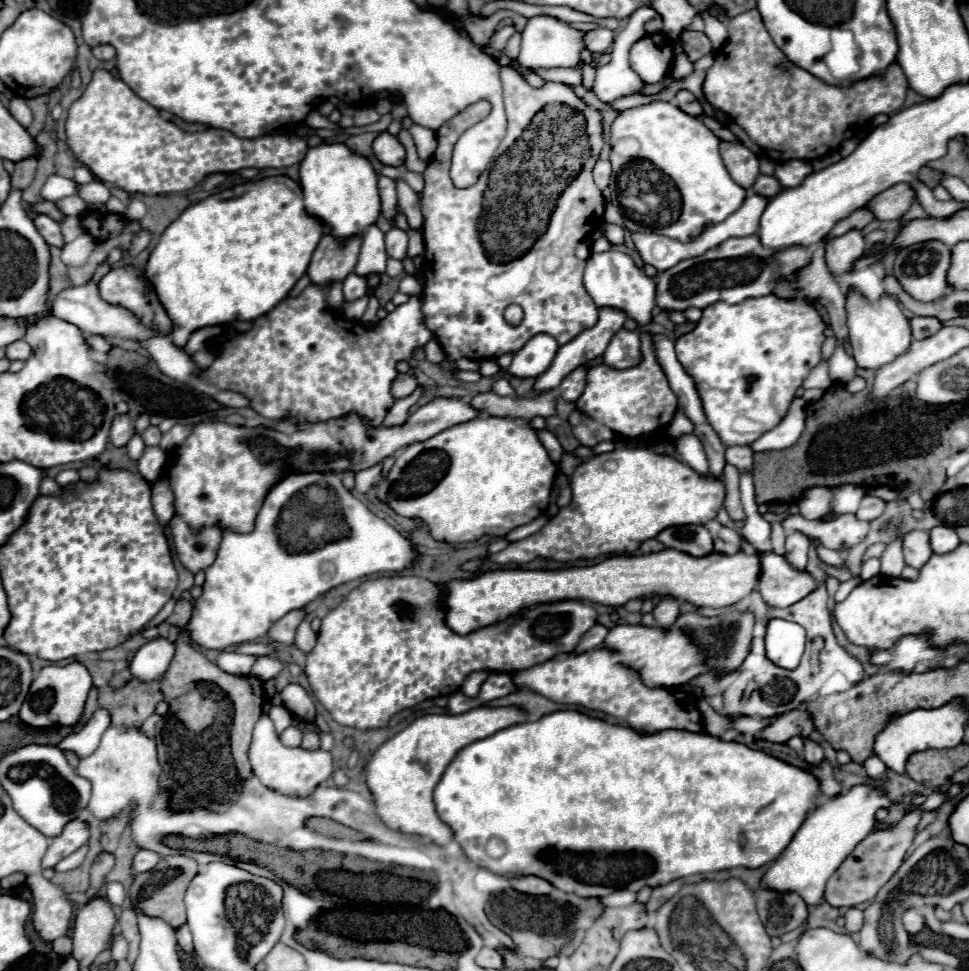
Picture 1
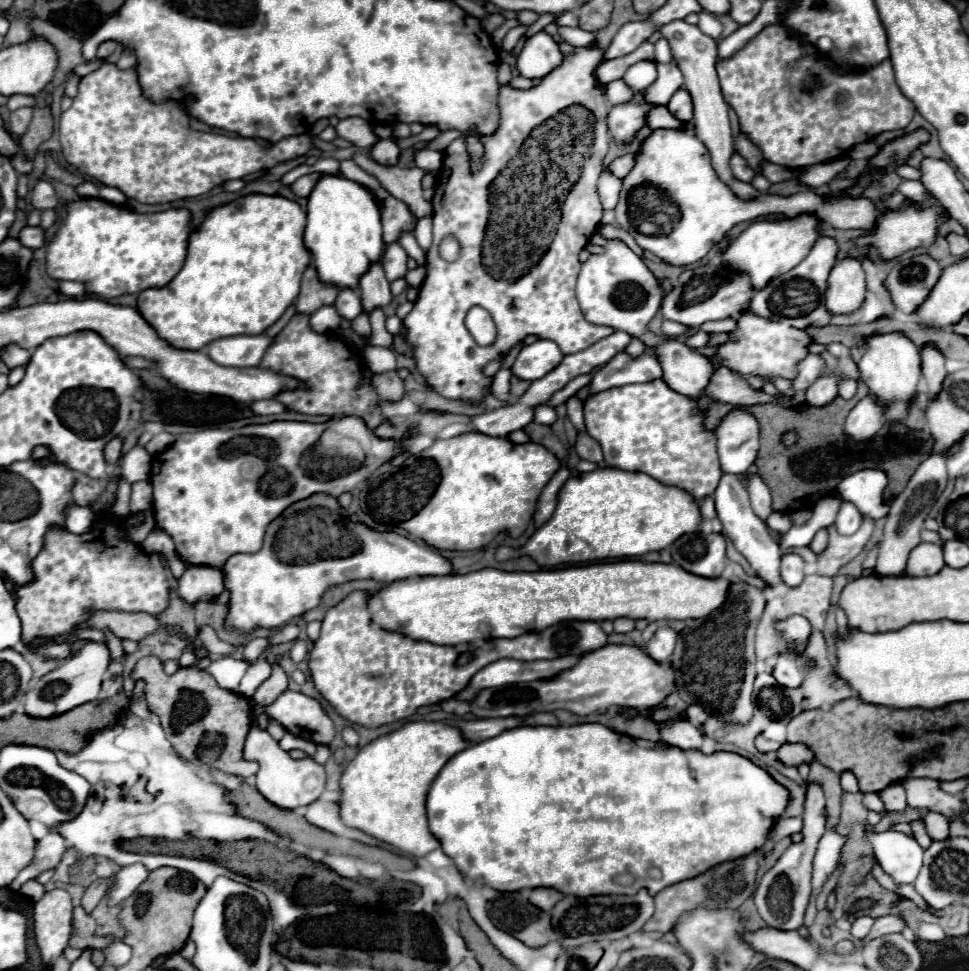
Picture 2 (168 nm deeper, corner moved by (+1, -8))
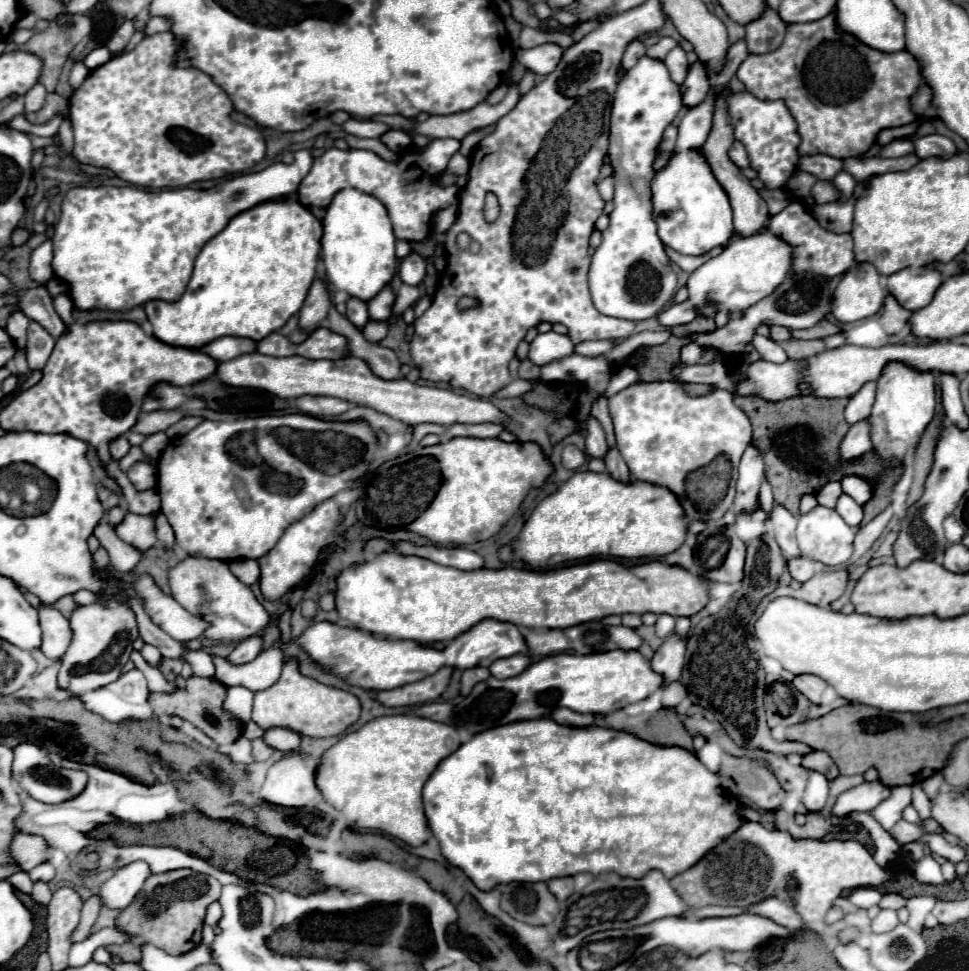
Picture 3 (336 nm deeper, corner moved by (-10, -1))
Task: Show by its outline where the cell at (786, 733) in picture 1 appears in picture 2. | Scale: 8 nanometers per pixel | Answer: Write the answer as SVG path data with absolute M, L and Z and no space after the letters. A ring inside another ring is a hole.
M783 744L777 750L777 758L787 766L799 766L801 762L811 762L813 752L805 744Z

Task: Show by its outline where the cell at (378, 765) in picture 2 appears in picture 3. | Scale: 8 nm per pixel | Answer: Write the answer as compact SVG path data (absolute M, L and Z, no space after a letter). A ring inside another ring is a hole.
M386 715L364 723L358 731L346 733L334 743L316 767L316 787L322 799L344 813L350 821L364 829L380 829L408 845L422 845L430 833L424 821L424 805L420 805L420 789L432 775L436 765L460 747L458 731L452 725L436 723L416 715Z

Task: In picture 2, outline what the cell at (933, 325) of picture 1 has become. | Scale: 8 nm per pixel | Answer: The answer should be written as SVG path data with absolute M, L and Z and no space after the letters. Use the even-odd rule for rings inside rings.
M929 342L921 346L921 366L923 366L923 376L929 384L929 396L933 398L941 390L941 380L947 376L945 356L939 352L935 344Z

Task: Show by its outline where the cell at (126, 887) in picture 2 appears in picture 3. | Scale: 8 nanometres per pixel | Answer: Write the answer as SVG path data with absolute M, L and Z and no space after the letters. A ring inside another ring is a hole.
M144 861L124 865L124 867L116 869L116 873L106 883L102 883L98 897L104 907L124 909L134 901L134 897L138 895L138 891L142 889L142 885L148 877L150 877L150 873L148 873L148 865L144 865Z

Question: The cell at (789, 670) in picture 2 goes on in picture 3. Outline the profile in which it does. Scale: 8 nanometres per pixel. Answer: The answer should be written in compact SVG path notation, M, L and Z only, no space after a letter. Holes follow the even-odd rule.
M800 675L800 677L794 677L792 685L804 695L808 697L814 705L820 705L820 699L822 699L822 693L826 689L826 681L820 679L820 677L814 677L814 675Z

